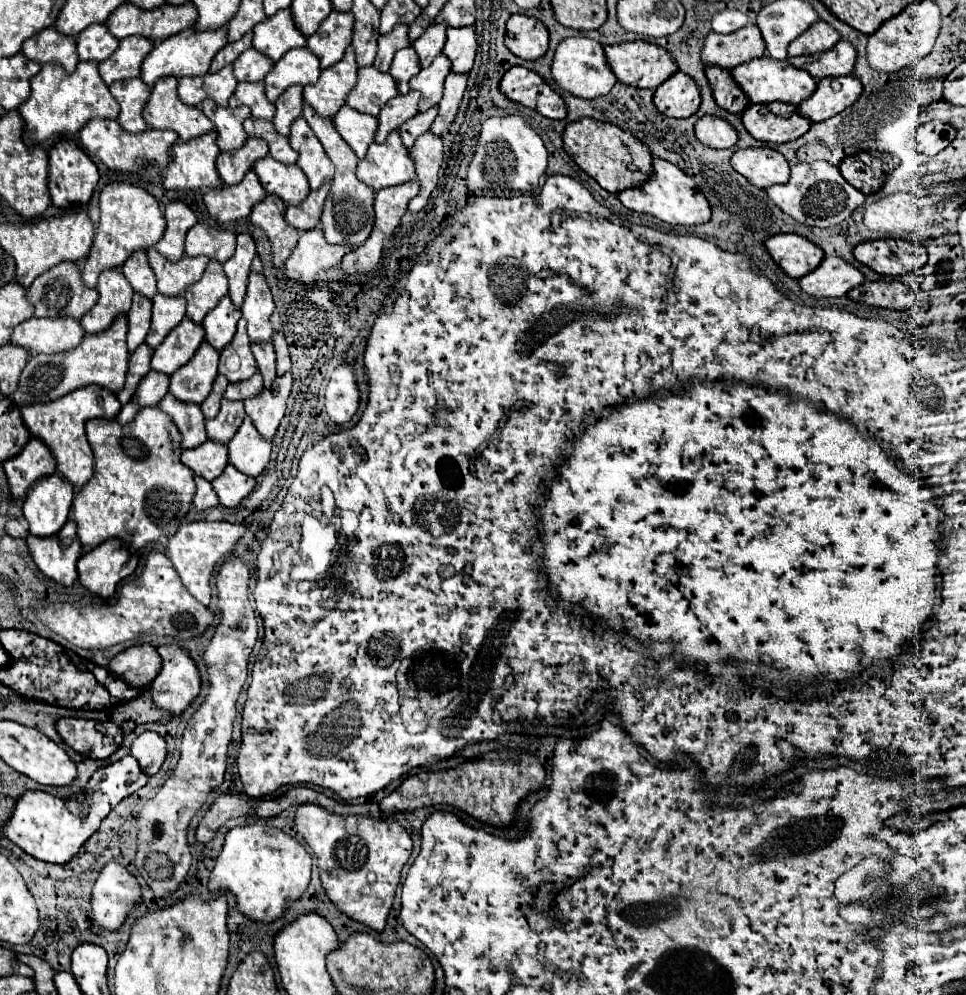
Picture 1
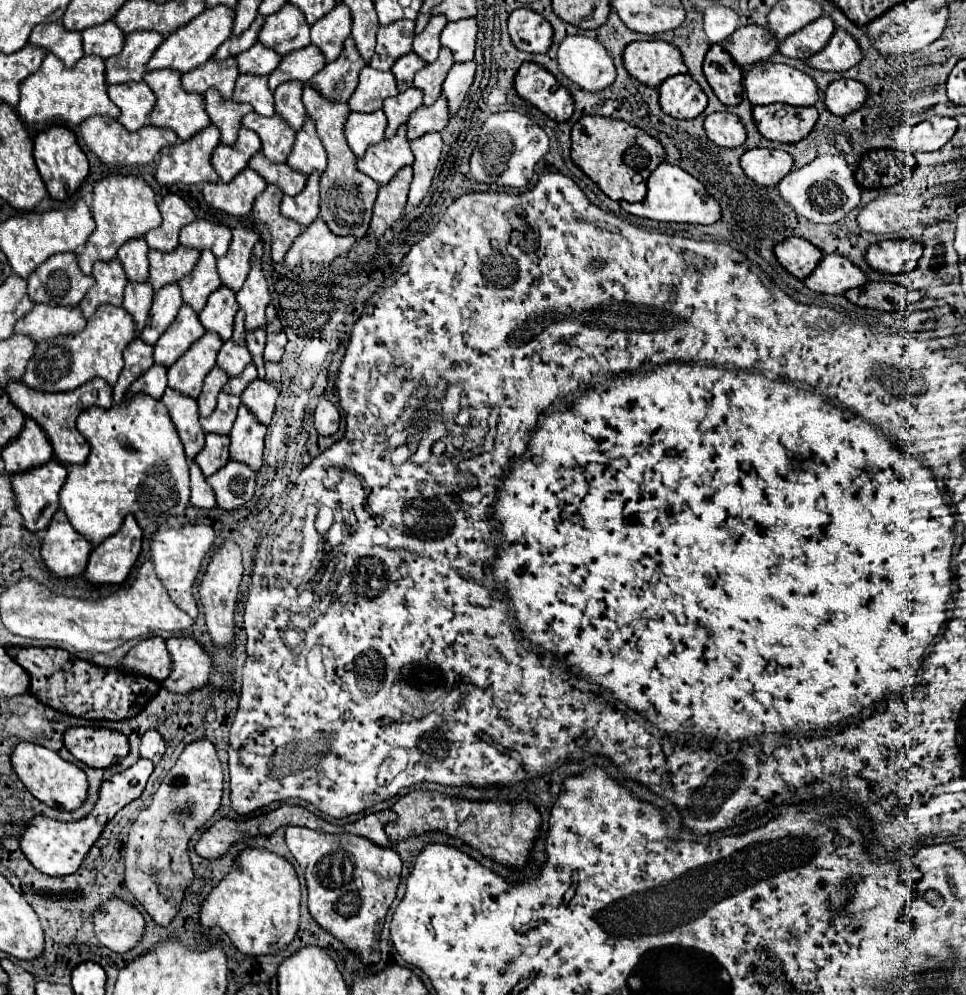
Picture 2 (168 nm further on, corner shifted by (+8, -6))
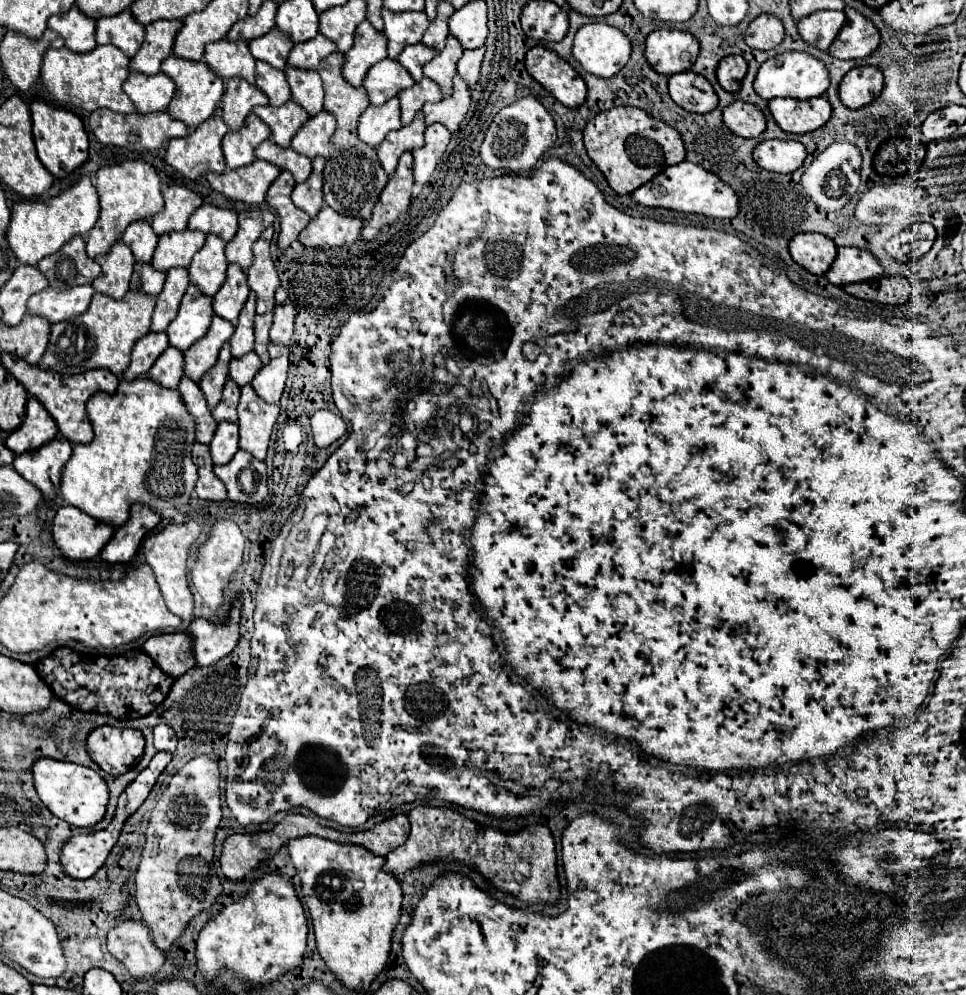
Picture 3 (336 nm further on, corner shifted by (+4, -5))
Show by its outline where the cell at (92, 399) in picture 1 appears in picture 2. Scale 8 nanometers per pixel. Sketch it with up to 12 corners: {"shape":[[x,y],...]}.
{"shape":[[92,378],[44,394],[8,382],[18,410],[44,428],[62,464],[84,464],[88,440],[76,430],[90,406],[112,406],[112,388]]}

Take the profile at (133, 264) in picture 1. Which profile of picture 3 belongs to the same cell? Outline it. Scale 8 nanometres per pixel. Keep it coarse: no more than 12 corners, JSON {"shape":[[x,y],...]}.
{"shape":[[136,221],[122,241],[138,263],[150,263],[158,245],[148,221]]}

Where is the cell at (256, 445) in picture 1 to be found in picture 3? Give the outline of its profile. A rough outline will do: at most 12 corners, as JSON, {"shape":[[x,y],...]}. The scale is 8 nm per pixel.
{"shape":[[250,385],[238,405],[240,449],[264,461],[280,405]]}

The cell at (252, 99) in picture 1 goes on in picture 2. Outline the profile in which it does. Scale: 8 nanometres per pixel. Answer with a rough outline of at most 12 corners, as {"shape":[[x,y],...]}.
{"shape":[[240,74],[232,100],[274,112],[268,76]]}

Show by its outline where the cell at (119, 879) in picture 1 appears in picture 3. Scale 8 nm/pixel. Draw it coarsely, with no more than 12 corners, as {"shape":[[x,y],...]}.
{"shape":[[142,921],[108,931],[108,951],[142,979],[164,953]]}

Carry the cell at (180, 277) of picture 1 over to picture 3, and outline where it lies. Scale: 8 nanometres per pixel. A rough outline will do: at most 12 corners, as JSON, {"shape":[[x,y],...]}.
{"shape":[[196,231],[160,237],[156,271],[188,267],[206,235]]}

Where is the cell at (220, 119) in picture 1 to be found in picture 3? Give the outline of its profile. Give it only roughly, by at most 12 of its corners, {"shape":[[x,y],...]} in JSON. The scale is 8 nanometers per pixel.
{"shape":[[228,79],[222,119],[238,131],[252,107],[268,105],[244,79]]}

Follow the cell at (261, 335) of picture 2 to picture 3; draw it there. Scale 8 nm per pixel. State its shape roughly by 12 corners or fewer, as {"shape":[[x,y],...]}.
{"shape":[[272,313],[256,315],[254,333],[260,361],[268,363]]}

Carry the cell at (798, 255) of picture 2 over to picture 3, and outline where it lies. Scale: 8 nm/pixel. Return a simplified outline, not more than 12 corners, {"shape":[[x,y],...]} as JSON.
{"shape":[[818,233],[794,235],[792,259],[824,275],[836,245]]}

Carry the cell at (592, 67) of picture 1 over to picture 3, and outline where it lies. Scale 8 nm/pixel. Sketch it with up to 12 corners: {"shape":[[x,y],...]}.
{"shape":[[606,23],[578,29],[574,59],[614,77],[630,59],[626,35]]}

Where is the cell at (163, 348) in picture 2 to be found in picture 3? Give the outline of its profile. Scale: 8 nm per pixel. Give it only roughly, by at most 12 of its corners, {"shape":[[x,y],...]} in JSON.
{"shape":[[190,285],[166,329],[170,345],[186,351],[206,335],[212,299]]}

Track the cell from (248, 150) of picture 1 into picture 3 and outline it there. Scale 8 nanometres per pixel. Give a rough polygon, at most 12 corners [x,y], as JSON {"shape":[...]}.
{"shape":[[250,113],[236,133],[226,133],[222,151],[228,169],[254,161],[254,149],[270,129]]}

